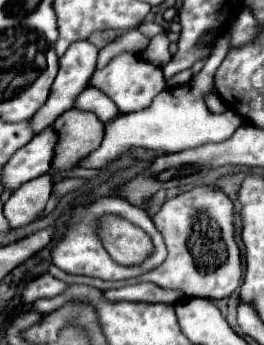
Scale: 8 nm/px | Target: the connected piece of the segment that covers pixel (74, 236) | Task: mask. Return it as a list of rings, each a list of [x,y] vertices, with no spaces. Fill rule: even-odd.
[[[106,197],[102,200],[96,200],[94,204],[90,204],[88,208],[84,210],[76,210],[74,216],[72,216],[72,224],[66,232],[66,236],[52,248],[52,262],[60,268],[60,270],[66,270],[70,274],[82,274],[82,276],[94,276],[94,278],[102,278],[102,280],[122,280],[122,278],[134,278],[134,276],[140,276],[140,274],[146,274],[148,270],[154,270],[156,266],[160,266],[164,260],[166,260],[166,246],[164,246],[164,239],[162,234],[156,230],[152,219],[148,217],[148,214],[130,205],[127,201],[119,197]],[[110,214],[116,214],[116,216],[122,216],[126,220],[132,222],[136,226],[139,226],[142,230],[146,230],[154,242],[154,248],[156,252],[144,260],[140,266],[120,266],[116,264],[110,254],[104,250],[102,242],[100,242],[100,236],[98,236],[98,226],[100,226],[100,218],[102,216],[110,216]]]

